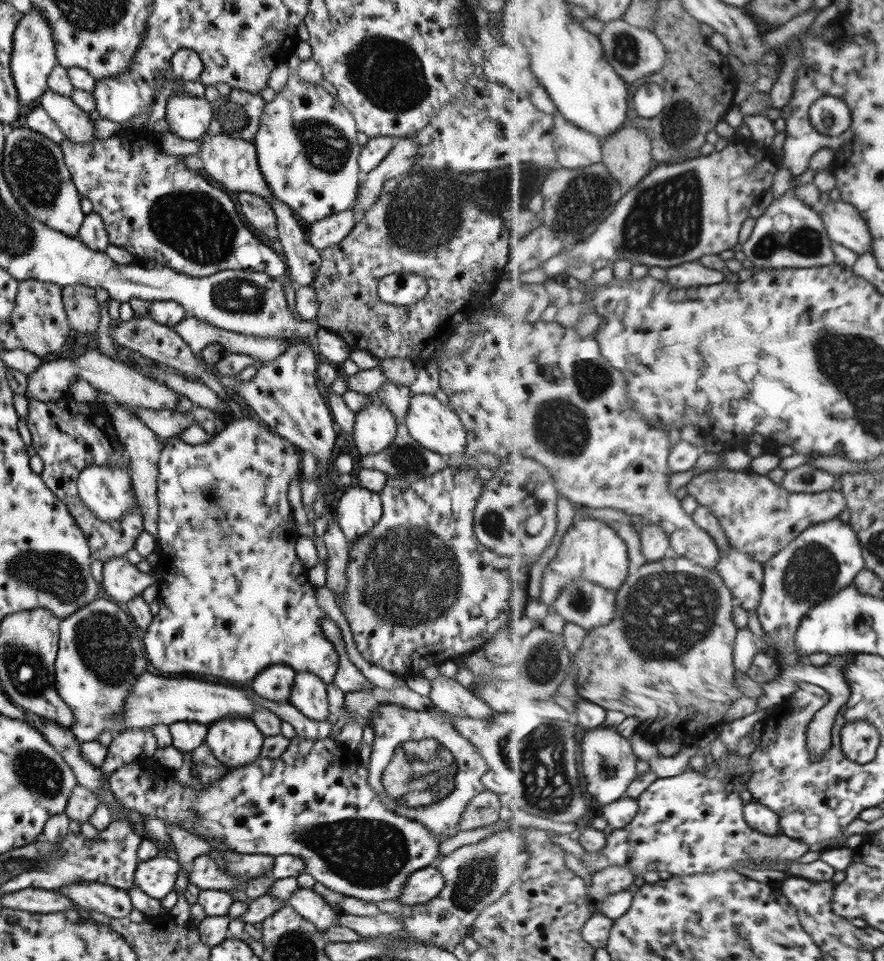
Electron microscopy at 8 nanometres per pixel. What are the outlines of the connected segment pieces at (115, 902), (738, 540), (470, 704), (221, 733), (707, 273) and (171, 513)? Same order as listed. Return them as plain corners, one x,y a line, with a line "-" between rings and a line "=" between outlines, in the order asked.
74,882
57,892
72,900
77,908
101,912
109,918
125,918
132,908
126,891
98,882
=
711,469
687,484
688,495
709,508
725,531
732,546
757,562
766,563
811,526
836,520
848,508
841,491
819,493
789,492
766,475
750,470
=
437,675
429,682
429,700
441,712
481,720
490,720
494,715
494,710
475,696
471,688
462,687
454,678
=
225,717
206,727
204,743
225,768
234,769
259,757
263,736
251,720
=
697,260
667,267
665,278
676,289
690,286
711,286
712,284
721,284
726,280
723,272
703,264
697,264
=
244,416
235,421
228,421
228,424
219,432
204,443
191,446
183,442
179,437
167,437
164,440
164,447
159,454
158,476
156,479
155,500
157,500
157,542
159,546
171,546
161,548
163,556
169,556
171,562
183,562
183,564
171,564
167,568
167,576
157,580
159,588
157,614
152,617
149,626
142,632
143,650
149,664
150,670
154,672
167,672
175,676
199,674
199,676
215,676
223,678
228,684
245,684
268,666
275,664
286,664
297,672
310,672
323,682
332,682
332,678
338,667
338,654
334,646
324,637
321,632
320,620
327,617
316,604
314,597
317,587
312,586
307,579
306,569
297,558
294,544
299,537
294,524
292,510
287,502
287,487
289,481
298,477
297,463
299,462
299,449
288,440
273,434
267,428
251,419
251,416

